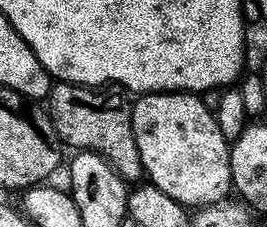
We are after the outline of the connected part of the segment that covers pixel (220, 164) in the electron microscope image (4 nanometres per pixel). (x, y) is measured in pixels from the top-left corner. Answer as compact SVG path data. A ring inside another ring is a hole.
M197 93L143 94L133 99L130 111L136 148L140 148L149 185L160 188L160 192L187 208L210 206L231 193L231 147L216 124L214 112L204 106Z

